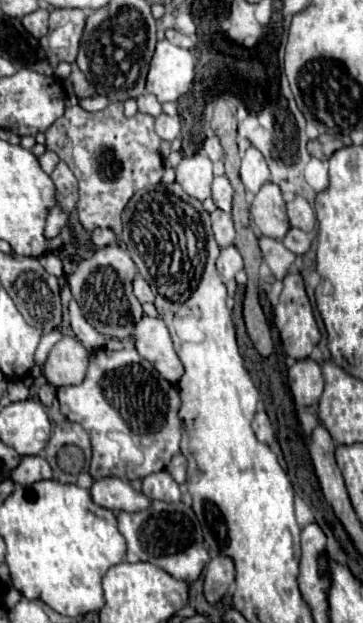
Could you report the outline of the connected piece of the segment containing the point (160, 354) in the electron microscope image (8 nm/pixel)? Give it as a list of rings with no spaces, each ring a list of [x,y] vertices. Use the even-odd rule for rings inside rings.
[[[144,315],[136,325],[134,341],[138,353],[148,359],[164,379],[168,379],[172,385],[178,385],[180,377],[184,375],[184,365],[172,347],[172,339],[164,321],[160,317],[152,319]]]

